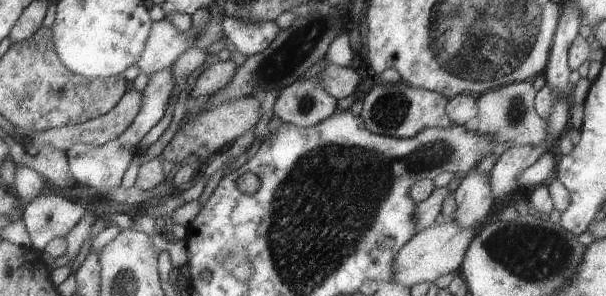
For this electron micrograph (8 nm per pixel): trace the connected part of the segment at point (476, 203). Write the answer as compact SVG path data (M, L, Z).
M473 168L466 177L460 180L456 190L452 192L456 209L451 219L456 221L458 227L470 229L474 223L488 219L488 213L493 212L496 206L490 189L489 173L479 172Z

